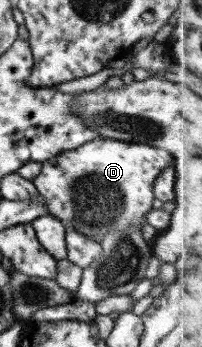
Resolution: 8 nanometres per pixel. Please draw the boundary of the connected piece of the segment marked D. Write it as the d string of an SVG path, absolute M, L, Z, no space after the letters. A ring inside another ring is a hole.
M97 136L76 148L64 150L43 161L32 184L41 196L47 214L57 218L63 225L73 226L76 231L81 231L82 234L89 235L99 242L111 224L117 226L118 230L127 230L129 226L140 229L146 213L156 206L156 199L152 192L154 179L166 169L166 166L173 166L173 156L169 156L153 145Z

